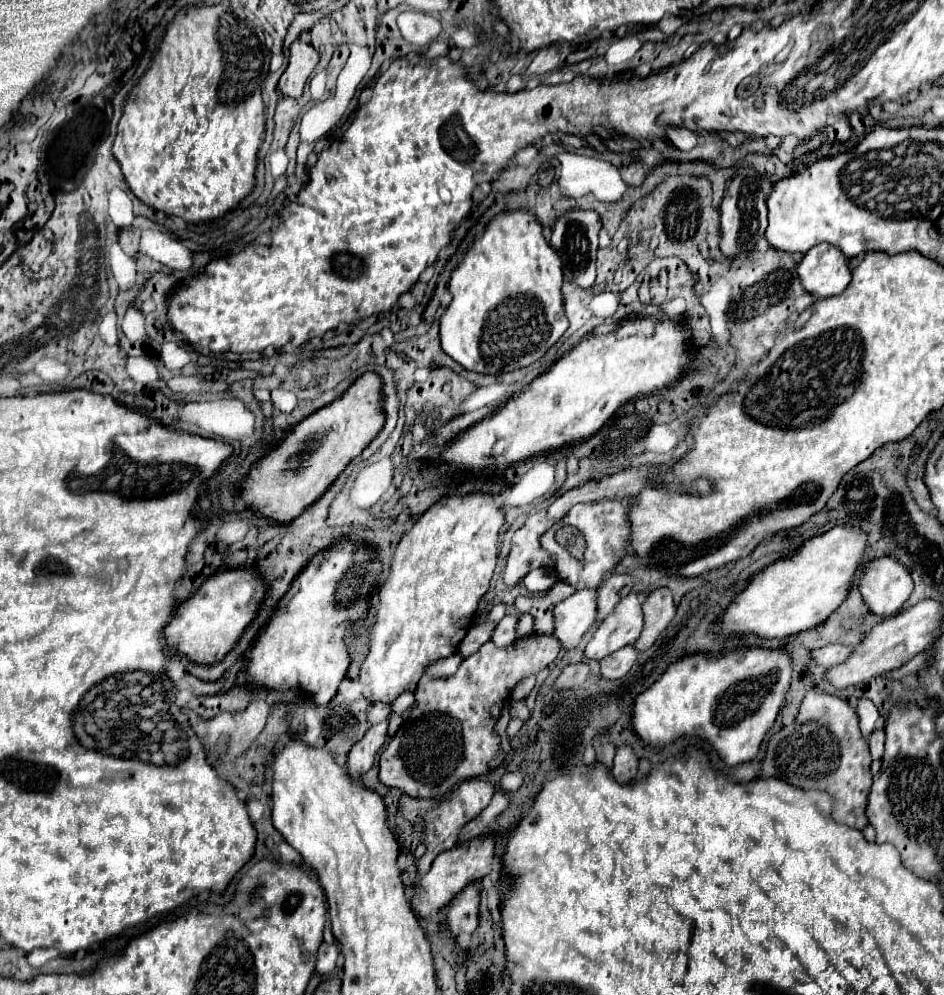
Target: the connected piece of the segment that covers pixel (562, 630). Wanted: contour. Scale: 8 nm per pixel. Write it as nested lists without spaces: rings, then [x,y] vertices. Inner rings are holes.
[[[579,590],[557,604],[555,636],[565,648],[575,648],[597,618],[597,590]]]

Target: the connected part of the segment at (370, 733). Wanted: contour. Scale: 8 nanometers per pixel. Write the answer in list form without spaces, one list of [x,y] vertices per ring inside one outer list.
[[[387,722],[375,724],[367,730],[367,734],[351,748],[347,754],[347,770],[353,778],[359,778],[373,766],[373,758],[379,752],[379,748],[387,742]]]

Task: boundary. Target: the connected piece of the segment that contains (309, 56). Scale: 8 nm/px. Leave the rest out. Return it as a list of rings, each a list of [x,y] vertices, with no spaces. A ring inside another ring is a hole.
[[[295,40],[291,44],[291,56],[287,70],[279,78],[279,90],[283,96],[299,98],[305,86],[305,80],[313,72],[315,64],[319,62],[319,54],[311,44],[305,44],[303,40]]]

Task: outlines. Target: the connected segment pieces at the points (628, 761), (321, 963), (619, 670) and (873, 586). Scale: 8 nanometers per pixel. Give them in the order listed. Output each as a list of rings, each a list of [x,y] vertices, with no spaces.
[[[621,744],[621,746],[617,746],[611,774],[613,774],[615,780],[621,782],[621,784],[631,782],[631,780],[637,778],[637,762],[639,762],[639,760],[637,760],[633,748],[631,748],[629,744]]]
[[[323,942],[317,952],[317,972],[329,974],[337,966],[337,956],[339,956],[339,946]]]
[[[625,646],[609,656],[605,656],[599,664],[601,664],[601,678],[605,680],[617,680],[617,678],[623,678],[631,666],[635,664],[637,660],[637,648],[635,646]]]
[[[885,556],[865,566],[859,590],[869,612],[887,620],[901,612],[913,592],[913,582],[911,574],[897,560]]]

